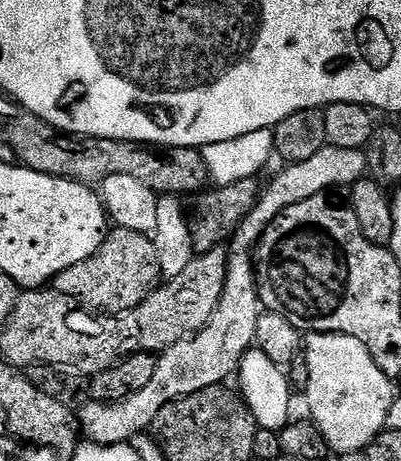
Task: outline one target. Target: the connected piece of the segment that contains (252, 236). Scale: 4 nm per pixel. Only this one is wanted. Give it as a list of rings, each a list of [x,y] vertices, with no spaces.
[[[326,144],[311,159],[288,164],[283,173],[266,182],[259,194],[259,202],[245,215],[245,219],[231,236],[227,249],[227,278],[221,303],[213,311],[213,319],[194,337],[170,345],[158,354],[153,379],[136,393],[122,397],[119,401],[96,401],[88,399],[77,409],[77,425],[88,442],[93,445],[125,445],[139,433],[151,428],[157,411],[182,397],[205,391],[205,387],[224,384],[239,372],[241,359],[251,350],[257,335],[257,319],[264,313],[263,302],[259,299],[259,274],[257,272],[256,249],[263,232],[293,203],[305,203],[313,195],[339,188],[356,185],[368,172],[367,155],[364,150],[349,147],[333,147]]]

